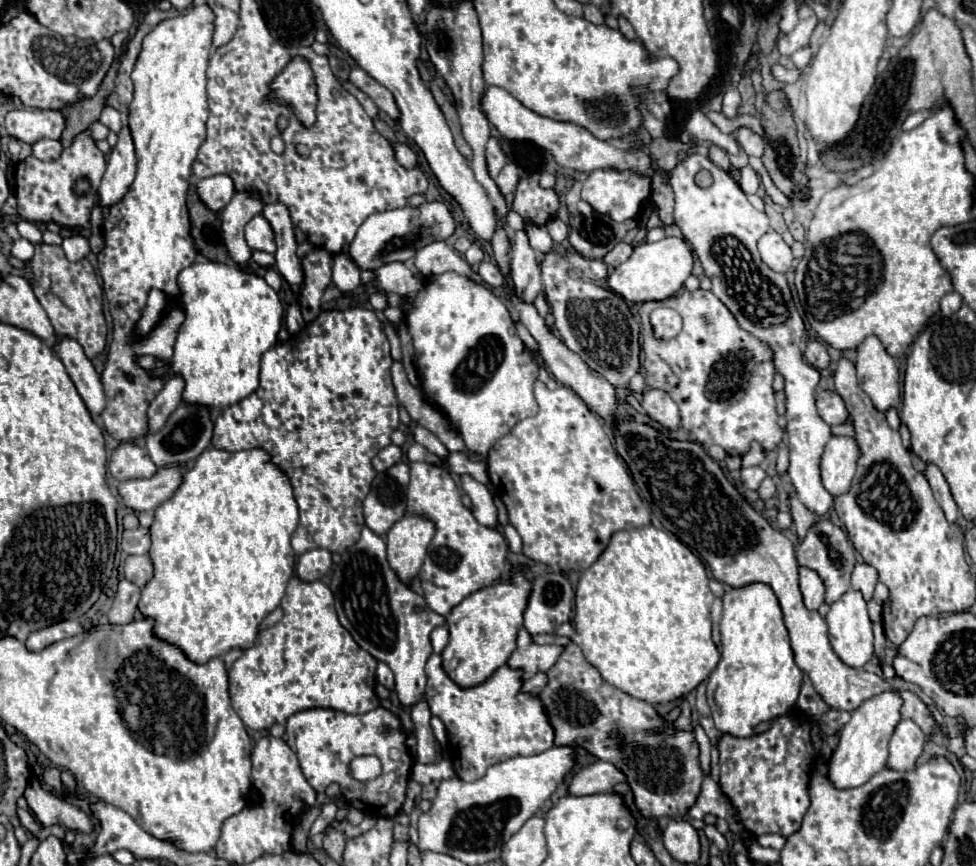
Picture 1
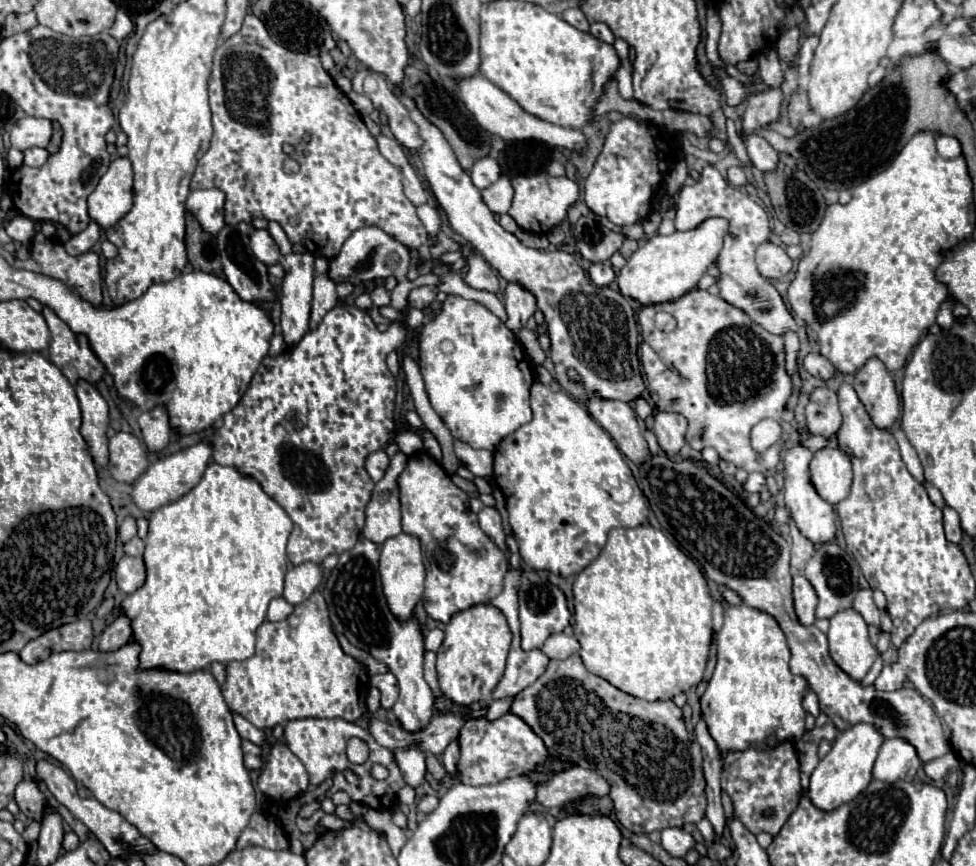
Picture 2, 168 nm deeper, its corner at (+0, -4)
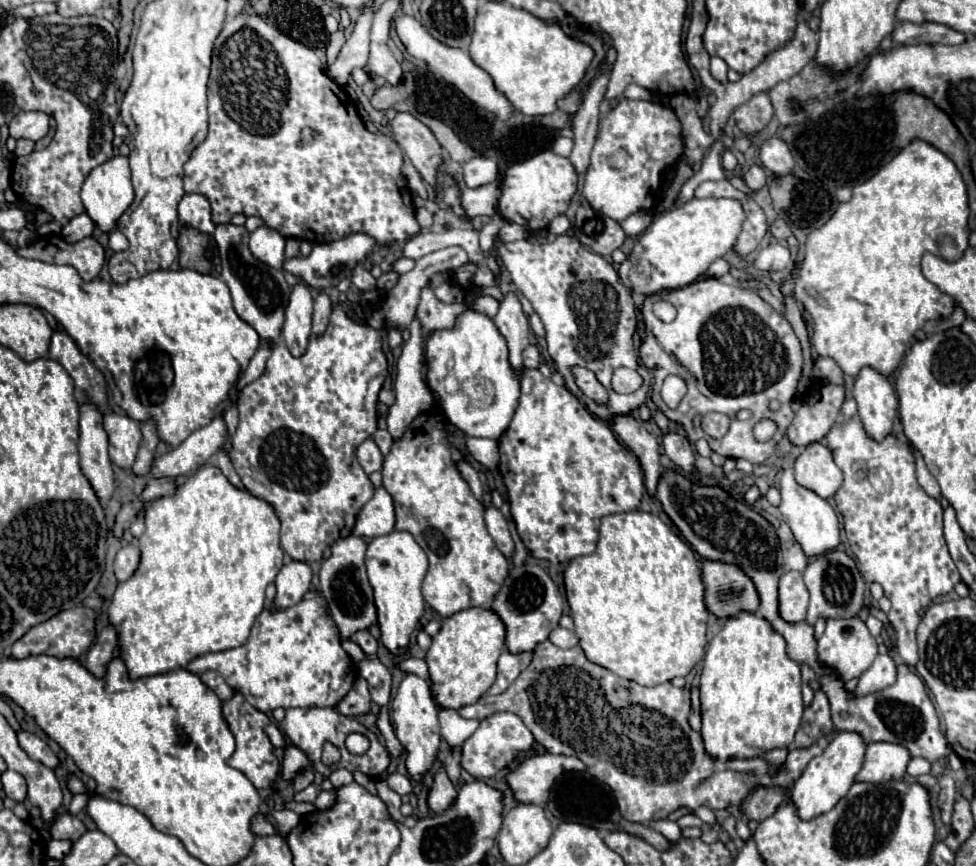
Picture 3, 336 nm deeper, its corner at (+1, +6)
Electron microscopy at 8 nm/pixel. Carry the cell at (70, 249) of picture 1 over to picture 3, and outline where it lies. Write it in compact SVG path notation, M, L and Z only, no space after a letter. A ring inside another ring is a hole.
M78 214L74 216L64 228L62 228L62 236L66 242L78 242L86 236L92 236L94 232L94 222L90 220L88 214Z

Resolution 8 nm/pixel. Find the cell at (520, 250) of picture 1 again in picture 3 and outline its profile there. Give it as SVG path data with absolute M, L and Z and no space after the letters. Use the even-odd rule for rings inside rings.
M506 294L504 300L500 302L500 310L494 316L494 324L498 326L500 334L506 338L508 344L508 360L512 370L520 376L524 372L524 362L522 362L522 350L530 344L530 324L528 316L522 310L522 304L516 294Z

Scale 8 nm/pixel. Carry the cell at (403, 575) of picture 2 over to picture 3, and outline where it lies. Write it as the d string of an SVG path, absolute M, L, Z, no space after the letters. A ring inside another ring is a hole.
M394 530L392 534L378 536L368 542L364 566L368 572L370 586L374 590L374 604L376 604L382 644L392 654L400 656L408 652L410 634L414 632L414 628L418 626L418 620L424 614L424 598L420 592L420 584L428 570L428 558L408 532Z

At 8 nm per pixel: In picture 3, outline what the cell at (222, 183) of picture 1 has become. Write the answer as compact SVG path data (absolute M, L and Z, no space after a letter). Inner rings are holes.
M186 194L178 204L178 218L182 226L190 226L202 234L214 234L210 204L202 194Z

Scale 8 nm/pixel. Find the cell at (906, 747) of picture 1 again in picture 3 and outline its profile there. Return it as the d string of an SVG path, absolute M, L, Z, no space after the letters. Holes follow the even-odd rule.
M870 742L864 754L860 772L854 776L856 782L888 782L902 780L910 762L908 750L892 742Z

